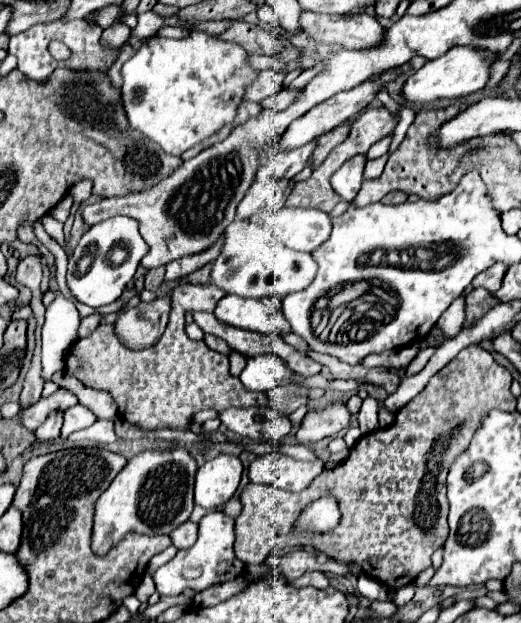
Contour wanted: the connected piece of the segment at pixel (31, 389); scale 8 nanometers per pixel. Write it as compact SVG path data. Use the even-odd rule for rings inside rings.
M38 340L32 368L30 368L30 372L28 372L26 380L24 380L24 390L22 390L22 396L20 396L20 404L24 408L36 404L40 400L42 386L44 386L44 380L40 380L40 340Z

